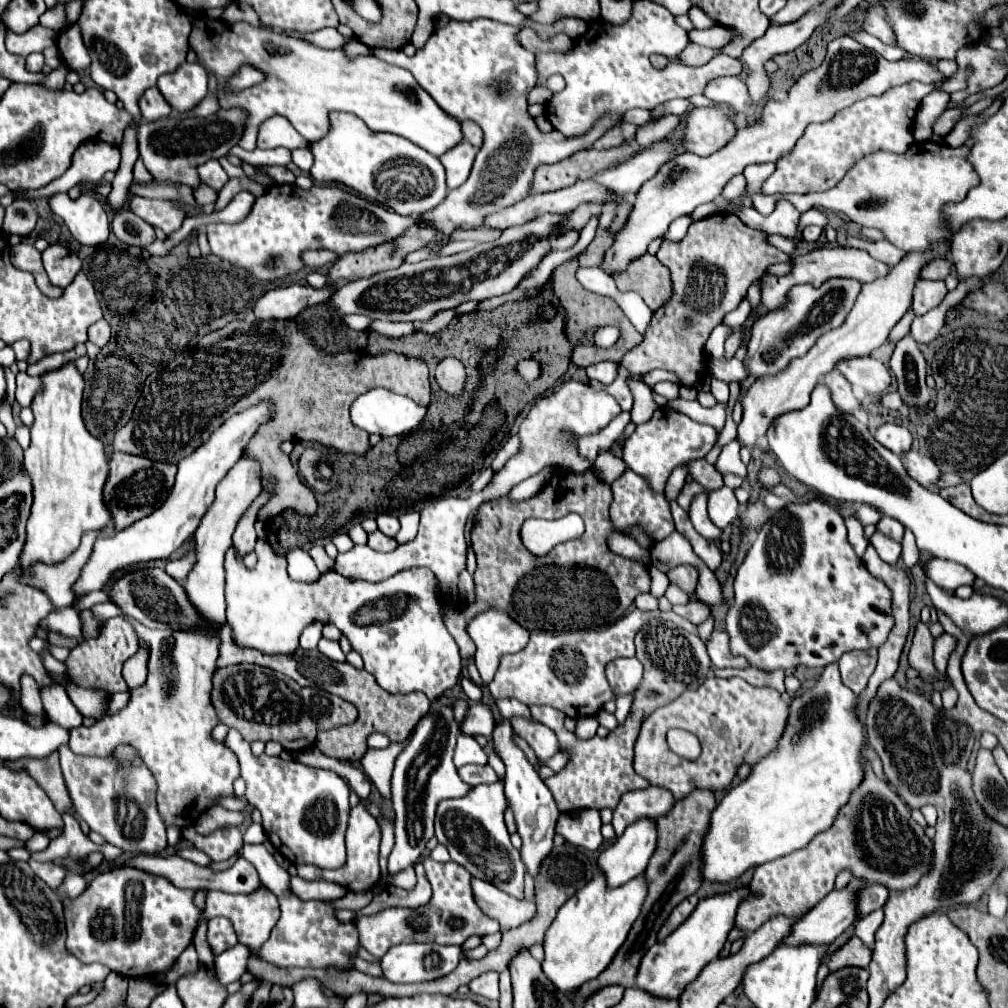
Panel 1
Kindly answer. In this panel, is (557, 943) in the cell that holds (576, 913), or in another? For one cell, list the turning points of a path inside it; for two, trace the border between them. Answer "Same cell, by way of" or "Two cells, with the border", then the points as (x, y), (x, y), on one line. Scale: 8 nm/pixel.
Same cell, by way of (564, 928)

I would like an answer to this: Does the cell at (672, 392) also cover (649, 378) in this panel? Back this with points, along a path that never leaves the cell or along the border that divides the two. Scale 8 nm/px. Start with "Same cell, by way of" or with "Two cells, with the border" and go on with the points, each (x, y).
Two cells, with the border (652, 388), (652, 385), (655, 385), (660, 381), (671, 381), (674, 383), (678, 383)

